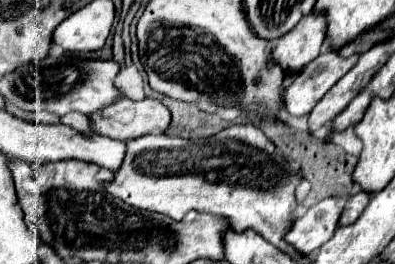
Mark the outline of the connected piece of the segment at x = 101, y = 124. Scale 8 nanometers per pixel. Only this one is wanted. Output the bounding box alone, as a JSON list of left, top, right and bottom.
[90,99,170,141]

